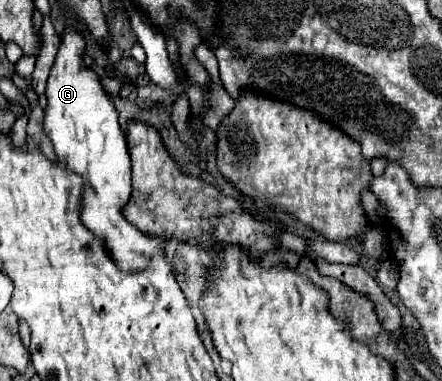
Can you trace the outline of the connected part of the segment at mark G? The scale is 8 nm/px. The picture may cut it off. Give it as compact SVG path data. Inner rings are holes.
M65 28L55 62L49 72L47 90L45 90L45 96L47 96L45 132L49 134L55 154L65 164L65 168L71 168L83 176L85 194L83 194L81 216L83 216L83 222L87 224L87 228L103 240L103 244L107 246L107 250L111 252L111 256L115 258L119 268L123 268L123 272L143 270L147 266L147 260L151 258L151 254L159 248L165 248L165 244L161 244L161 238L143 234L141 230L137 230L123 218L121 206L127 202L127 196L131 196L131 160L129 160L129 152L127 152L127 140L117 122L117 110L113 106L113 100L103 90L99 76L91 68L85 66L83 54L85 54L85 36L81 32L77 32L75 28Z

